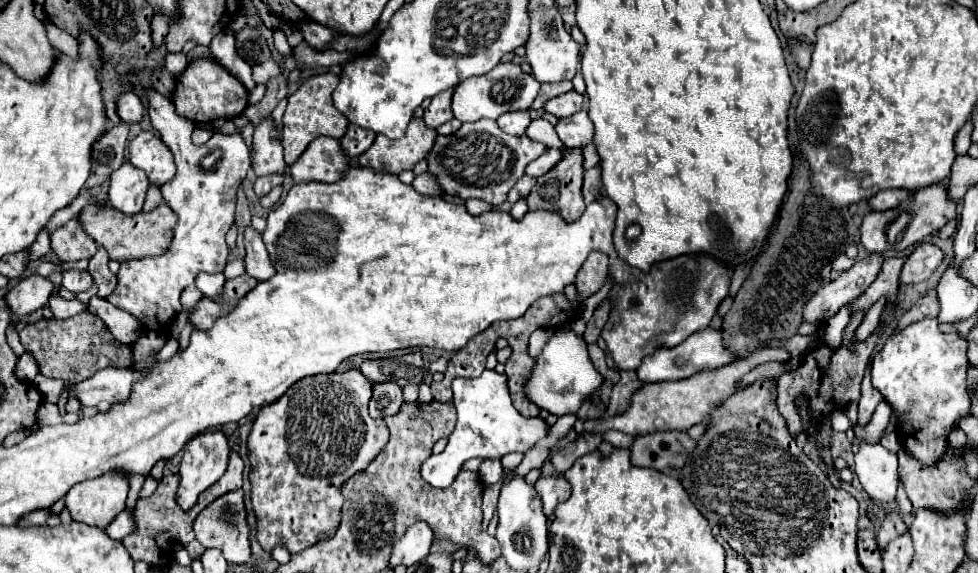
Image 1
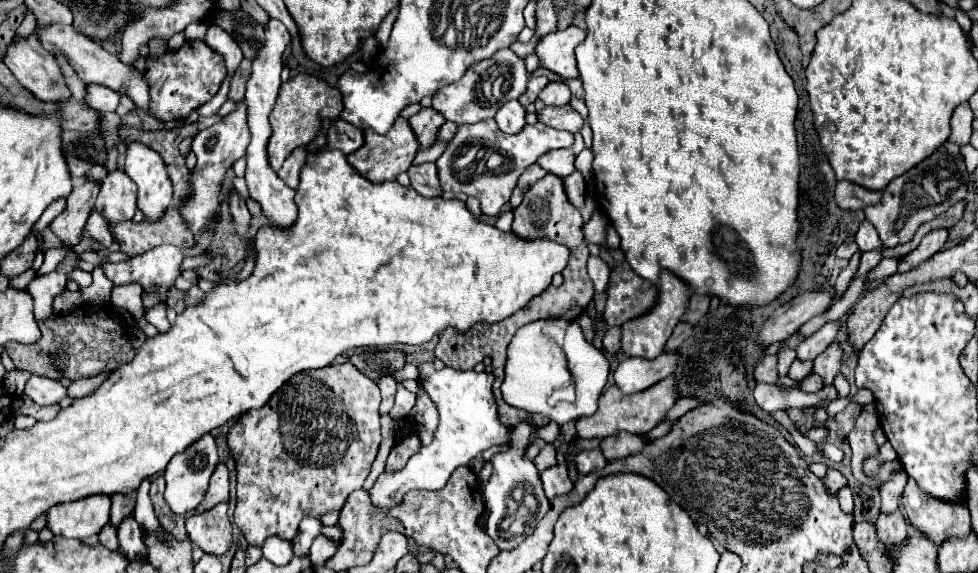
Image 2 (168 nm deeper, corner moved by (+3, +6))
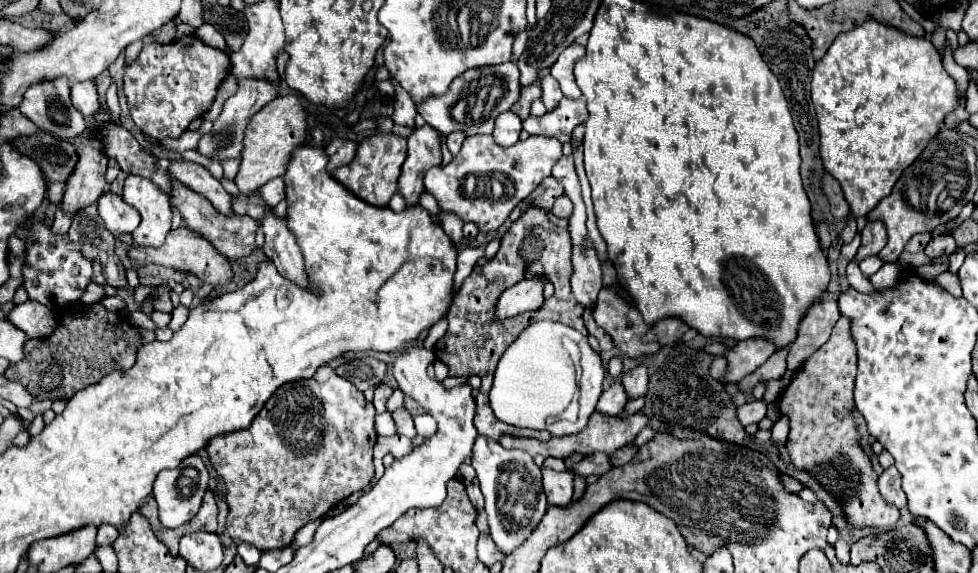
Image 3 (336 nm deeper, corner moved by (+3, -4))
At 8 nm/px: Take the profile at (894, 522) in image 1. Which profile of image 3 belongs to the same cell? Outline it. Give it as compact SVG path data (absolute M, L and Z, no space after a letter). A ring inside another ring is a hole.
M895 466L887 468L881 476L879 476L879 490L881 490L881 496L897 506L897 508L905 508L907 506L907 498L905 498L905 492L901 488L901 474Z

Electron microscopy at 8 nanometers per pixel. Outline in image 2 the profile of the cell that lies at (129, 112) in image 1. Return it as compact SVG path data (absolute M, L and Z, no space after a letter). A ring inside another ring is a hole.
M91 84L85 90L85 104L99 112L115 112L119 104L119 94L107 86Z

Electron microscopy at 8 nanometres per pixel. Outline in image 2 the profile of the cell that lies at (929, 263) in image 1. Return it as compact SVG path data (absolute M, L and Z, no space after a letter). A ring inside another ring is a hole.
M947 228L931 230L913 252L909 252L905 258L899 260L899 270L897 272L907 272L907 270L915 268L917 264L929 260L935 252L939 252L943 248L943 244L947 242L947 238L949 238L949 230Z

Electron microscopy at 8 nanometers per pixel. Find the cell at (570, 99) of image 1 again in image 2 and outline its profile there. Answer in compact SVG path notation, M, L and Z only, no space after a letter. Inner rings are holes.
M555 80L555 82L549 82L545 86L545 90L541 90L539 98L547 104L547 106L563 106L571 100L571 90L567 88L565 82L561 80Z

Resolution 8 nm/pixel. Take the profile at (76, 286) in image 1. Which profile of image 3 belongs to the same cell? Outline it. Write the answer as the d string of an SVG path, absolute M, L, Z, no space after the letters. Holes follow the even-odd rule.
M27 300L23 304L17 304L7 318L21 330L25 330L25 334L29 338L41 338L41 336L49 336L53 334L53 330L57 328L57 314L53 310L47 310L45 304L37 302L37 300Z

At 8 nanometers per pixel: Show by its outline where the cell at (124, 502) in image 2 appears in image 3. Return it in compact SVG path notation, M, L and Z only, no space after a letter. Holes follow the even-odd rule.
M101 524L97 532L97 544L111 546L111 542L115 542L115 536L117 536L117 528L113 528L111 524Z

